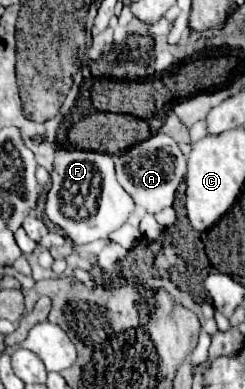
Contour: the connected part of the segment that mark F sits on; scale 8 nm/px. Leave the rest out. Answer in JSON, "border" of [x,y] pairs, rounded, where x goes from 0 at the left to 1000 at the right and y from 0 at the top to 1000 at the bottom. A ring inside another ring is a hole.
{"border":[[[229,373],[212,481],[188,512],[188,558],[220,578],[237,578],[302,620],[302,630],[343,630],[343,625],[376,625],[392,614],[441,609],[457,594],[473,594],[522,568],[539,542],[547,542],[547,517],[473,465],[465,414],[441,393]],[[400,470],[416,470],[408,496],[400,496]],[[376,527],[400,527],[400,532],[367,553]]]}

